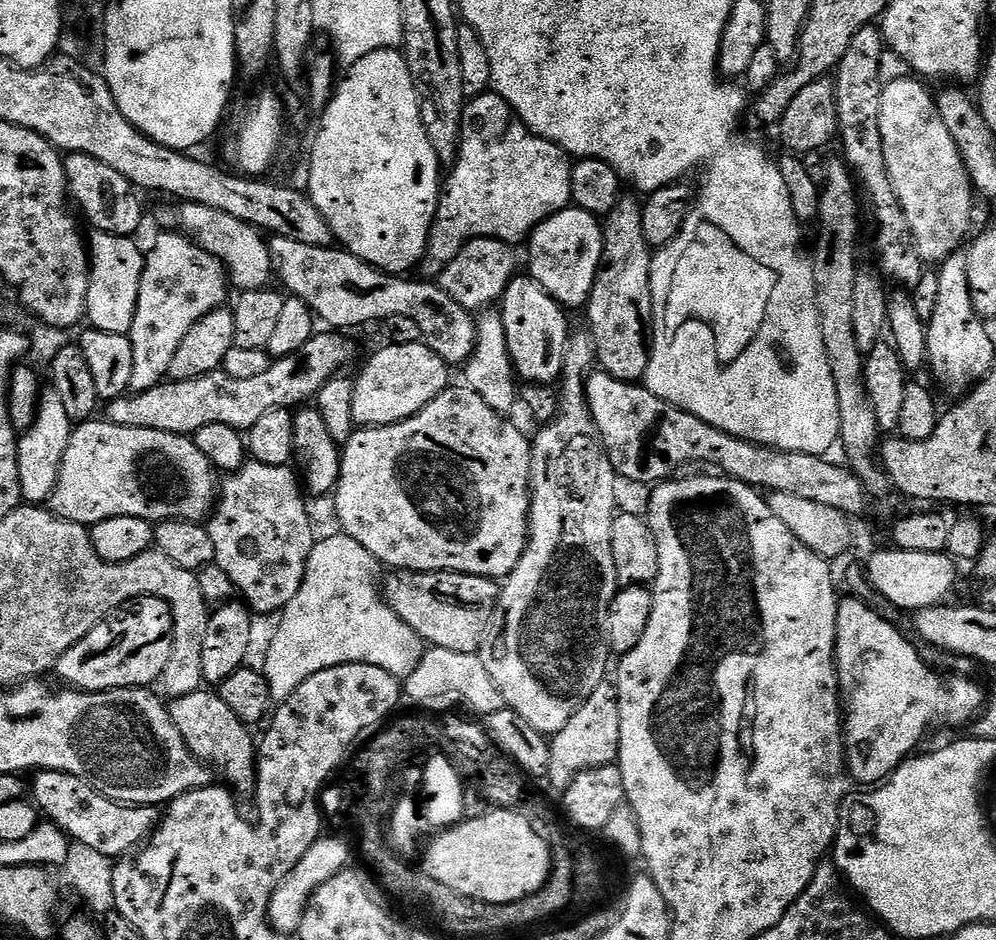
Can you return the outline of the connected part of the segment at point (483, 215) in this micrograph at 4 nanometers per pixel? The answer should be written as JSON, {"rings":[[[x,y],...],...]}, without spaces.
{"rings":[[[494,91],[473,96],[464,105],[460,145],[456,151],[456,163],[451,165],[449,174],[440,190],[440,201],[436,217],[428,235],[428,248],[418,268],[425,277],[439,277],[441,270],[449,264],[470,240],[494,238],[516,246],[527,241],[543,220],[558,214],[572,204],[570,178],[573,161],[559,144],[550,142],[531,132],[516,116],[516,111]]]}

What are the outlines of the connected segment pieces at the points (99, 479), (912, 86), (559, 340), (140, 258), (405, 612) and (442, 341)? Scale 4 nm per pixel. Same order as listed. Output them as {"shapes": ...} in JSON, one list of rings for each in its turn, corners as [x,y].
{"shapes":[[[[93,418],[73,427],[58,482],[46,504],[60,520],[91,526],[115,516],[153,522],[204,522],[211,517],[217,499],[217,469],[198,450],[192,436],[118,426],[107,418]]],[[[889,79],[882,90],[882,154],[886,154],[894,194],[910,222],[914,246],[921,260],[936,266],[957,255],[973,235],[974,189],[958,146],[938,114],[933,93],[928,93],[919,79],[911,79]]],[[[517,274],[506,286],[498,311],[506,326],[506,342],[510,346],[510,358],[516,367],[517,377],[529,384],[551,385],[559,381],[570,343],[568,320],[564,317],[567,315],[560,303],[550,298],[550,294],[546,294],[531,275]]],[[[93,231],[90,236],[90,290],[86,320],[106,334],[126,336],[134,326],[134,310],[138,310],[138,286],[142,286],[145,249],[139,248],[130,236],[115,236],[109,232]]],[[[405,572],[387,577],[382,595],[388,605],[420,635],[421,640],[434,648],[455,652],[475,653],[486,639],[492,614],[500,599],[501,585],[486,576],[471,576],[461,572]]],[[[272,236],[268,240],[268,252],[272,256],[272,266],[275,275],[280,276],[280,280],[285,284],[291,295],[298,297],[302,302],[306,302],[312,307],[321,321],[324,320],[329,329],[348,330],[344,328],[360,328],[363,324],[383,322],[386,318],[394,318],[394,314],[402,314],[406,318],[411,318],[413,322],[418,322],[418,330],[422,330],[422,341],[427,344],[438,358],[442,358],[449,366],[462,366],[470,358],[470,354],[476,345],[476,316],[467,312],[446,290],[442,290],[439,283],[428,278],[420,280],[408,280],[407,275],[384,272],[381,268],[375,268],[373,264],[368,264],[362,258],[344,251],[339,246],[331,248],[319,248],[310,246],[306,242],[294,242],[281,236]]]]}

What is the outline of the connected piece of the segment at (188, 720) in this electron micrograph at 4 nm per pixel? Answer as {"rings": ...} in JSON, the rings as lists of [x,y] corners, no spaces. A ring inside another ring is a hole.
{"rings":[[[201,690],[194,694],[182,694],[167,705],[167,710],[174,726],[178,726],[178,734],[182,734],[188,749],[203,764],[207,764],[219,775],[221,772],[225,780],[223,783],[237,797],[251,797],[255,793],[257,741],[252,741],[252,736],[248,733],[251,732],[249,725],[240,721],[238,714],[233,714],[230,706],[222,702],[219,691]]]}

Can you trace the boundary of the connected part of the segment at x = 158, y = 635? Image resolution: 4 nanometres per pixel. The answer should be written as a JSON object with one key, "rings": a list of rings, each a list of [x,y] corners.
{"rings":[[[139,596],[137,600],[112,611],[86,638],[82,638],[66,654],[58,658],[54,672],[60,675],[61,685],[71,686],[85,692],[105,692],[115,688],[148,688],[160,679],[162,670],[166,670],[166,662],[170,662],[172,653],[172,611],[164,600],[157,596]]]}

